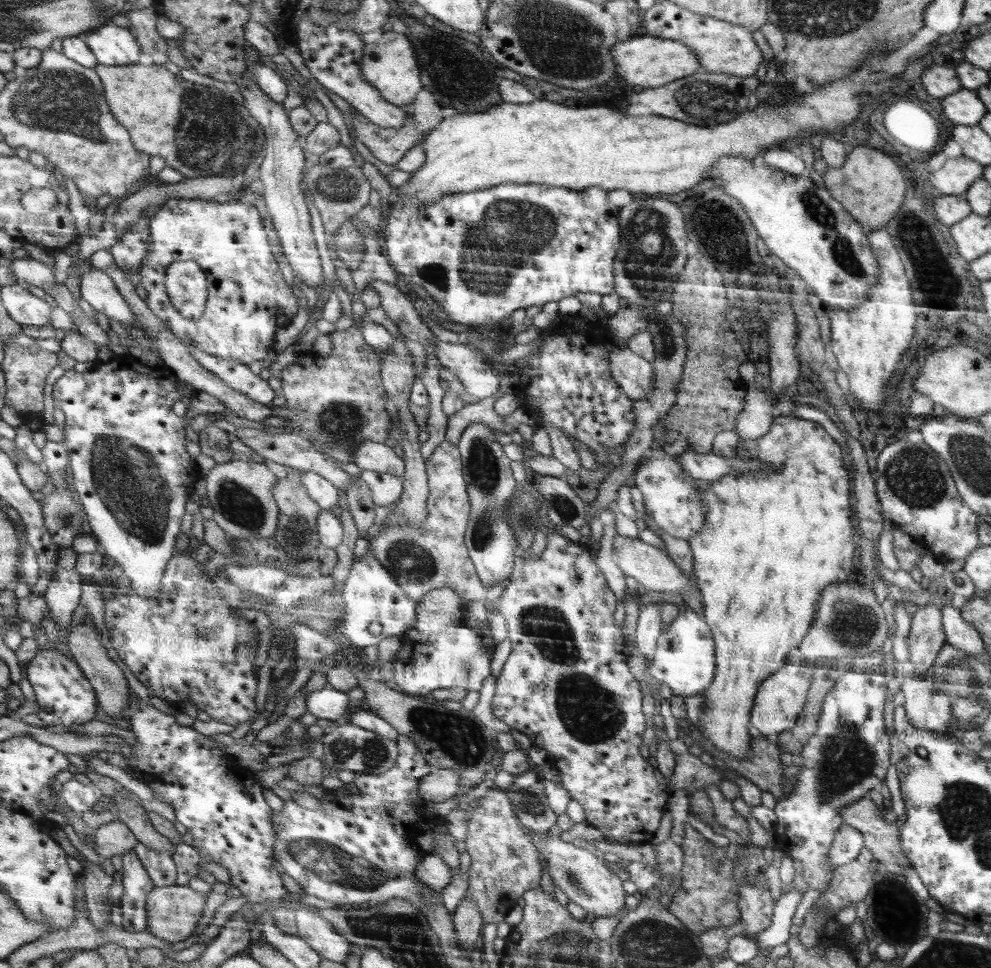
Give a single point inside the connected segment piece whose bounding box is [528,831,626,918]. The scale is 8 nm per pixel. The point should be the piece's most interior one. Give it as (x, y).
(586, 881)

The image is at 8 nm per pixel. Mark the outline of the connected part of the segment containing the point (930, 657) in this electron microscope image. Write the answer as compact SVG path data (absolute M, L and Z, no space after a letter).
M936 605L920 606L911 618L908 637L914 678L922 676L935 661L935 656L946 643L941 608Z

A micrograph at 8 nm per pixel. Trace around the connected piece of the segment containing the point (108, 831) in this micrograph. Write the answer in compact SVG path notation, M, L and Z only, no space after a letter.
M118 816L118 819L102 825L94 835L95 852L101 857L124 856L139 845L138 835Z

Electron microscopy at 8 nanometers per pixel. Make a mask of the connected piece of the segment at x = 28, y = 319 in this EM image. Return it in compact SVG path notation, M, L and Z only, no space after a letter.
M17 282L3 288L3 299L11 317L22 324L46 326L52 322L54 307L34 295L26 284Z

